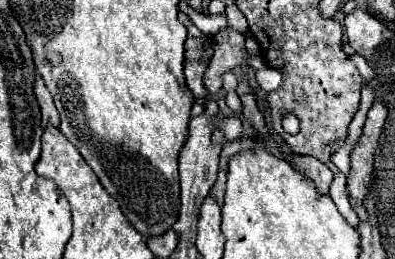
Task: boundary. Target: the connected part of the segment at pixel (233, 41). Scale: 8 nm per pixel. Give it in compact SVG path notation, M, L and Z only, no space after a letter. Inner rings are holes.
M225 27L213 39L215 53L213 53L211 63L209 63L207 71L205 71L205 85L207 85L211 95L221 91L221 73L225 73L225 71L229 71L233 67L239 67L241 63L247 63L247 65L251 65L255 69L267 67L267 61L261 55L251 57L247 53L245 39L249 35L251 35L249 31L239 33L239 31L231 29L231 27Z

